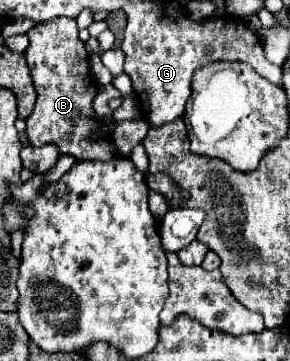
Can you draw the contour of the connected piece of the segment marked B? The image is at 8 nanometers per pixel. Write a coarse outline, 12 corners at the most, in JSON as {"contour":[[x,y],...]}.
{"contour":[[68,17],[28,31],[32,147],[110,161],[98,87]]}

